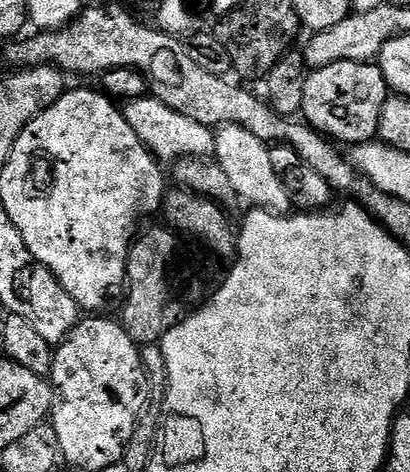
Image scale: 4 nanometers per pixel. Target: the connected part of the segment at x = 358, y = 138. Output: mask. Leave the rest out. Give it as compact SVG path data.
M337 61L314 69L307 76L301 112L306 113L305 120L315 129L339 142L373 142L379 136L387 100L388 86L381 65L368 61Z

